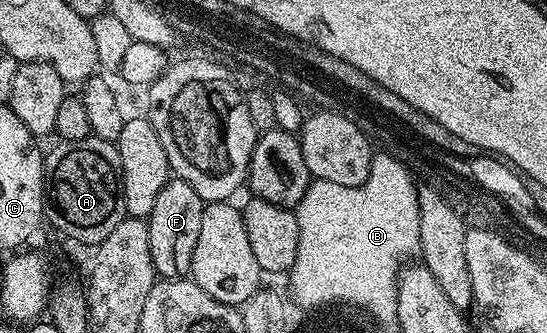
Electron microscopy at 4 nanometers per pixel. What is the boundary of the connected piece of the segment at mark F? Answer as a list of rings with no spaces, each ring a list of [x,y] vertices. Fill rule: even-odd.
[[[170,178],[169,183],[159,189],[159,197],[155,197],[155,209],[151,209],[147,222],[151,237],[151,261],[161,279],[179,279],[190,274],[205,205],[199,193],[195,193],[195,189],[191,189],[191,185],[182,179]]]

